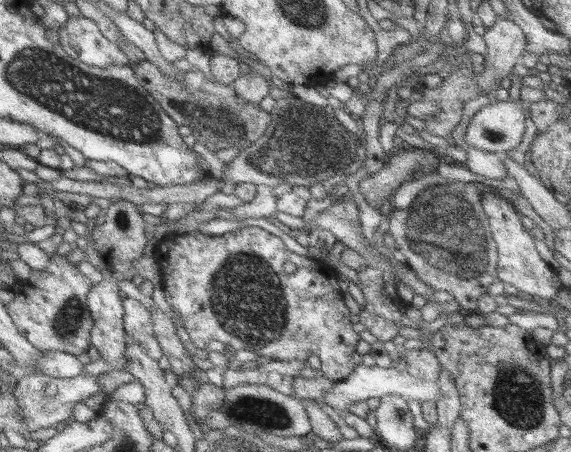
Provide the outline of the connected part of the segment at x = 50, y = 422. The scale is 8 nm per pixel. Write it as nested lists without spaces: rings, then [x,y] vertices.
[[[42,372],[32,375],[21,375],[17,386],[17,398],[22,405],[22,413],[26,419],[28,434],[40,428],[63,427],[74,418],[75,408],[79,403],[85,403],[91,396],[102,392],[100,378],[82,373],[77,378],[53,378]]]

